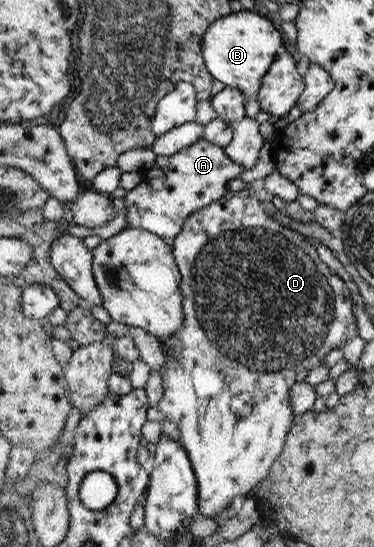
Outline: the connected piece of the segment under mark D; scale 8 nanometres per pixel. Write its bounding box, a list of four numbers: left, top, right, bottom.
[149,185,358,518]

